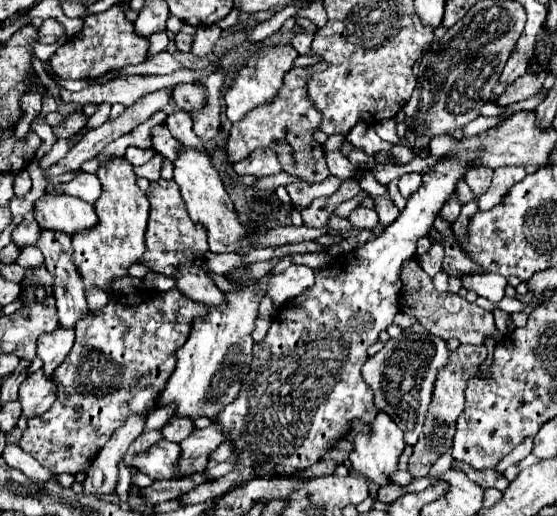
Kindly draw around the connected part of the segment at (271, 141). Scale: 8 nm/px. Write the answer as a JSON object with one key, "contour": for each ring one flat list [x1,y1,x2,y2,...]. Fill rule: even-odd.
{"contour":[[317,62,313,66,293,68,289,74,285,74,285,86,281,88,281,94,277,94,277,98,273,98,273,102,269,102,269,106,259,106,257,110,253,110,253,114,247,114,247,118,233,124,231,134,227,138,229,162,247,158,257,148,271,148,277,152,279,162,285,172,289,172,309,184,323,182,329,176,329,170,325,164,325,156,321,154,323,148,313,138,315,130,319,130,323,116,321,116,321,110,317,110,315,104,311,102,311,98,307,96,307,80,309,80,309,76,319,74,327,68,329,68,327,62]]}

